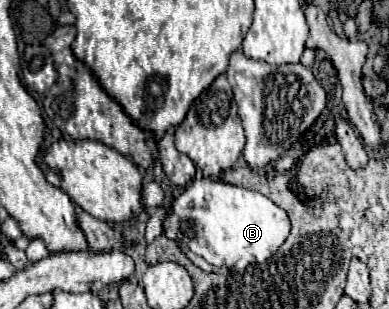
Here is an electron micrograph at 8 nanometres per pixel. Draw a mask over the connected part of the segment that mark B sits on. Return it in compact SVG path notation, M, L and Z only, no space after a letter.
M202 178L192 180L172 202L172 212L168 212L164 222L164 234L176 240L204 272L228 268L243 274L248 265L264 263L282 246L290 234L290 218L286 210L260 192Z

